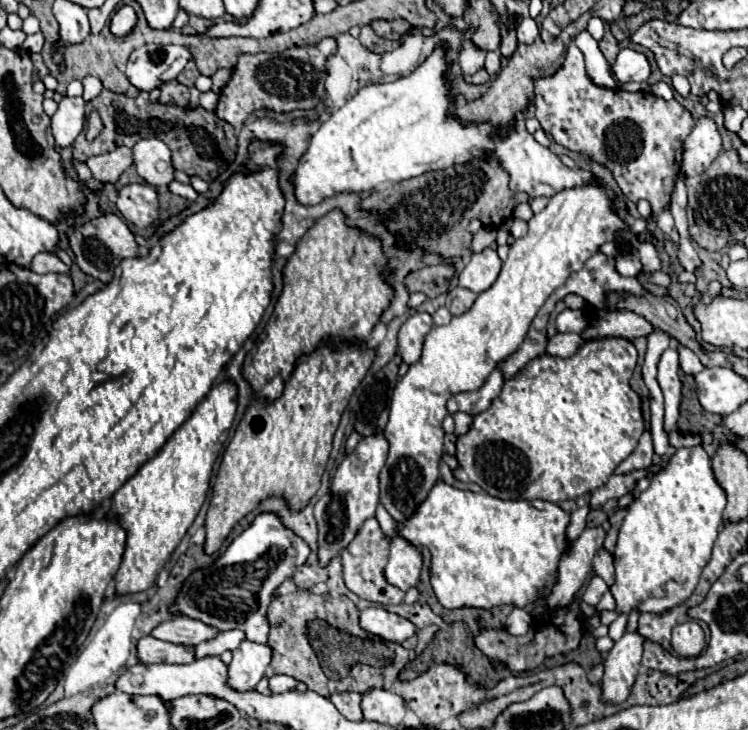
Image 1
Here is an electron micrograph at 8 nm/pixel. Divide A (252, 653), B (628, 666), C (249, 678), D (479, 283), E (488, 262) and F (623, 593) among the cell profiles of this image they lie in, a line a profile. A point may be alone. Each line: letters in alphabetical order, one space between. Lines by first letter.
A C
B
D E
F

